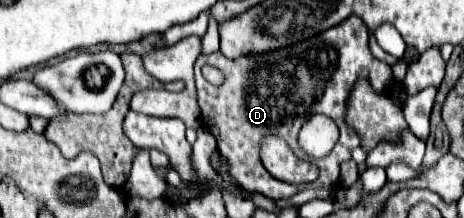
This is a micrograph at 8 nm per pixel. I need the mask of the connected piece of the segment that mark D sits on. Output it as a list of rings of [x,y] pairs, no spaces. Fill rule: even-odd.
[[[348,17],[344,23],[330,27],[302,43],[294,43],[290,47],[282,47],[278,51],[268,51],[262,55],[242,55],[238,59],[226,59],[220,51],[206,55],[200,55],[196,61],[196,91],[198,91],[198,105],[200,105],[200,113],[202,113],[202,123],[204,127],[216,137],[216,149],[220,159],[224,161],[224,165],[228,167],[228,175],[244,189],[248,191],[258,191],[262,195],[268,195],[270,199],[284,199],[284,197],[292,197],[298,193],[296,185],[288,185],[282,183],[278,179],[274,179],[264,165],[260,163],[260,143],[264,137],[274,135],[280,137],[284,141],[288,141],[288,147],[298,153],[300,147],[296,143],[296,135],[302,127],[302,123],[314,115],[314,113],[324,113],[326,117],[330,117],[332,121],[336,121],[336,125],[340,127],[340,139],[334,147],[334,151],[324,159],[324,161],[316,161],[318,165],[318,179],[312,183],[312,187],[320,187],[320,189],[328,189],[328,191],[336,191],[340,187],[338,175],[340,175],[340,163],[350,159],[352,149],[356,149],[360,145],[358,135],[354,133],[354,129],[350,129],[344,123],[344,103],[348,99],[348,93],[352,89],[352,83],[358,77],[366,77],[372,81],[374,89],[382,89],[390,83],[392,79],[392,69],[388,63],[378,61],[370,49],[368,49],[368,27],[362,23],[362,19],[358,17]],[[202,65],[212,65],[216,69],[220,69],[224,73],[224,83],[222,85],[212,85],[202,77]]]

